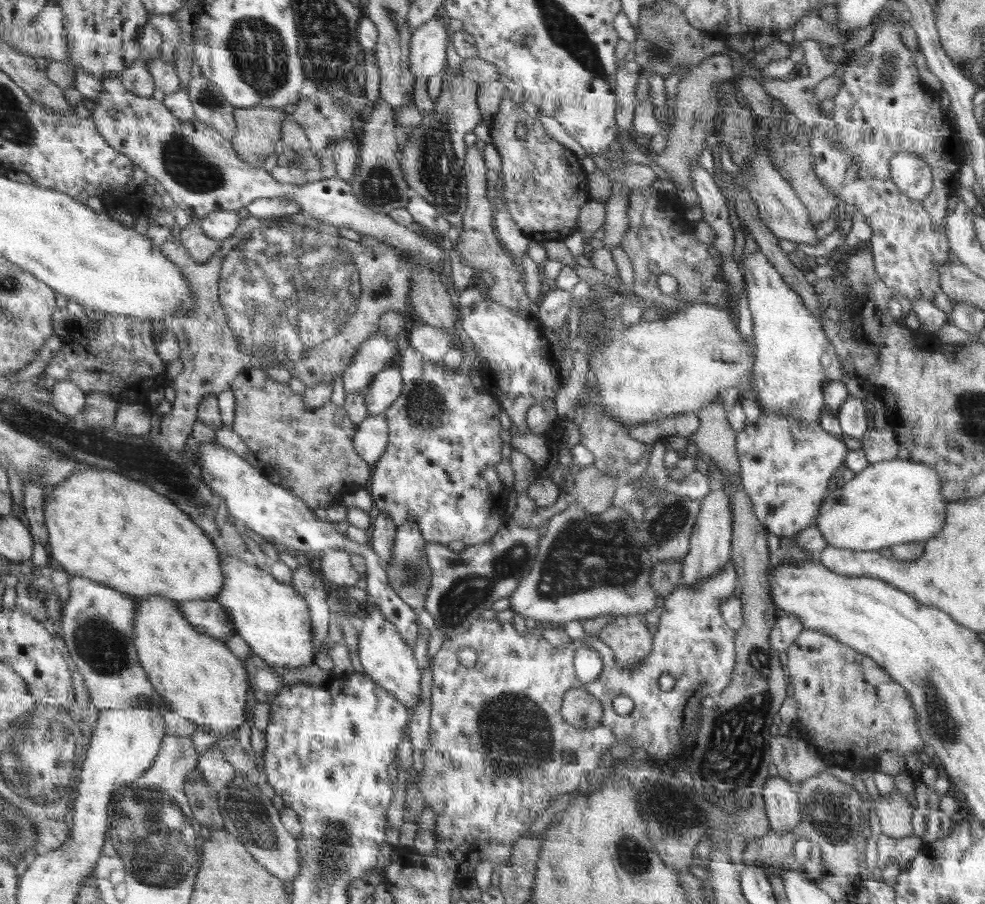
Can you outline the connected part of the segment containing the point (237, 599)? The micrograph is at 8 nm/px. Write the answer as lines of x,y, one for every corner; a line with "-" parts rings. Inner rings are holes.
222,553
222,560
227,580
218,602
226,607
226,611
239,630
239,634
246,639
248,649
281,672
314,664
314,633
312,633
308,603
304,597
292,587
292,584
278,582
267,569
246,564
244,560
240,560
239,556

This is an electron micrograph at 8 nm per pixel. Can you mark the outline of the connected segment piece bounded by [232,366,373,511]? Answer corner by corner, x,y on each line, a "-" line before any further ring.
250,366
240,373
232,386
238,405
234,431
242,437
259,463
264,463
266,469
274,470
280,475
280,486
286,487
297,498
306,502
310,510
339,506
344,496
367,488
373,479
373,466
356,452
357,426
344,407
330,402
310,409
305,406
304,394
294,394
288,385
289,383
280,384
272,380
264,372
264,367
259,369

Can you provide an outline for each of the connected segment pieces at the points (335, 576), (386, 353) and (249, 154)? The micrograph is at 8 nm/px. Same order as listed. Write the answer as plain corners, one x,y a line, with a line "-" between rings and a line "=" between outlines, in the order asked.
338,549
328,550
322,553
320,560
323,576
340,589
354,586
360,580
360,574
351,564
348,552
=
376,331
360,346
353,363
343,372
344,394
366,390
376,374
392,363
396,352
400,352
398,341
=
254,105
253,108
237,109
238,134
234,136
233,143
242,159
253,167
262,167
268,154
274,150
274,142
282,136
282,120
284,120
284,108

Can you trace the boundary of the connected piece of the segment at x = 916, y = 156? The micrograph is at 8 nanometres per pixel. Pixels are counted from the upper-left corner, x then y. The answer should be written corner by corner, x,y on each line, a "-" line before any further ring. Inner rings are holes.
896,153
890,159
889,169
892,182
907,197
919,201
928,198
933,188
933,172
920,153

